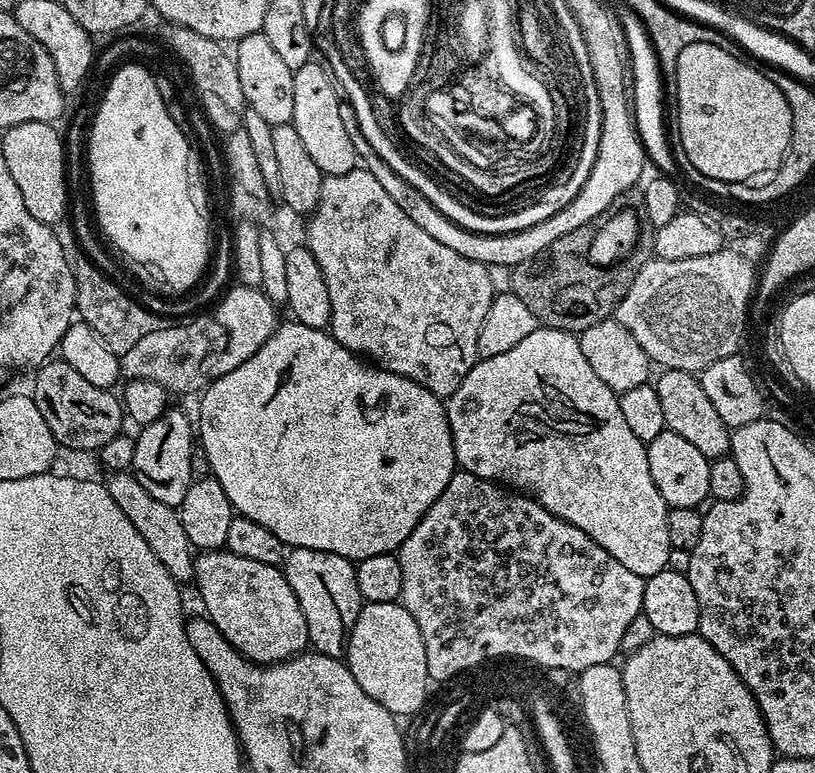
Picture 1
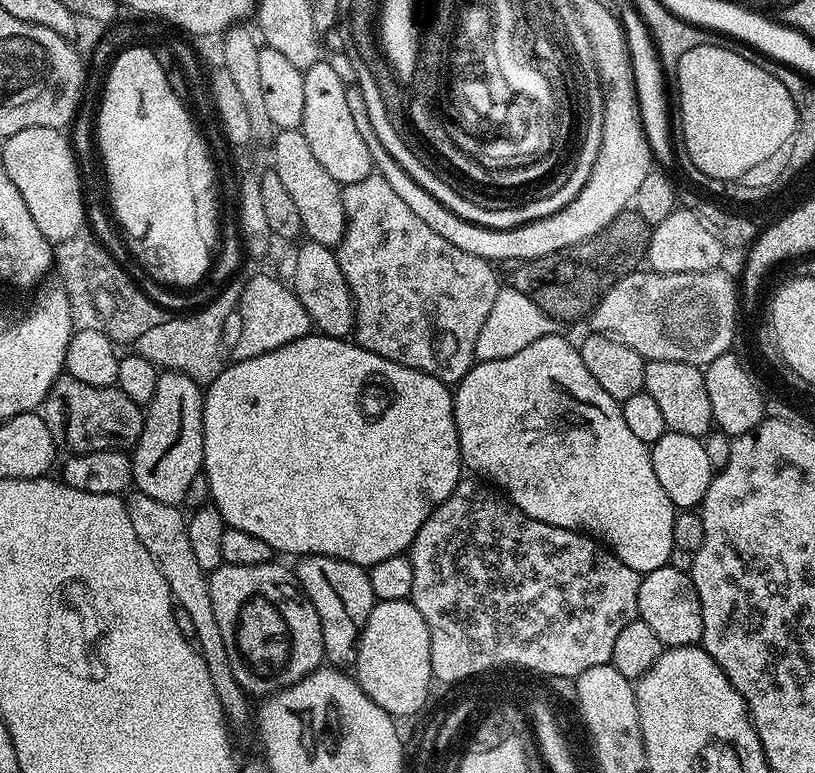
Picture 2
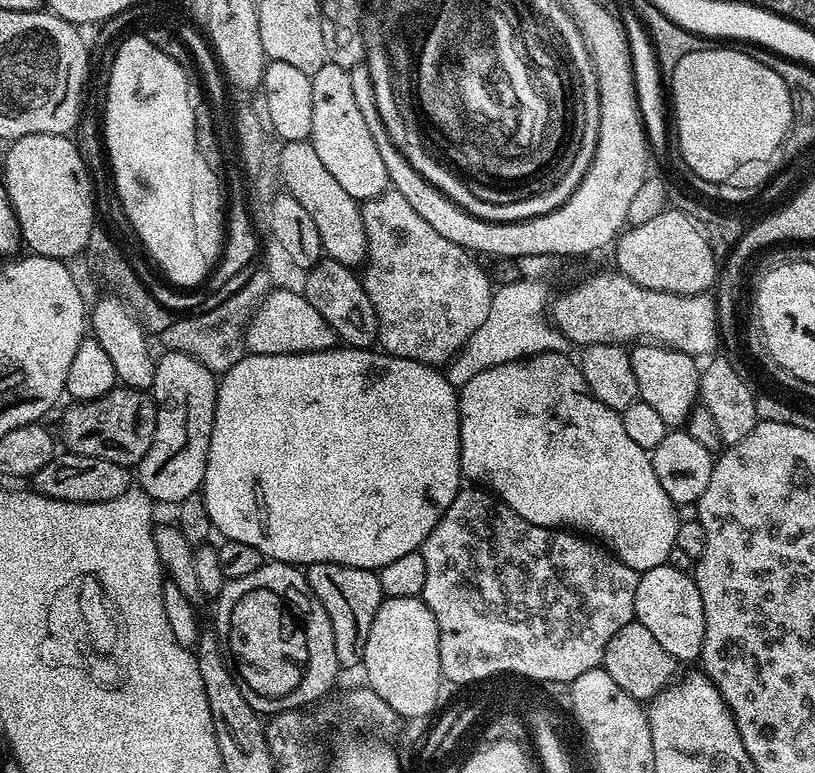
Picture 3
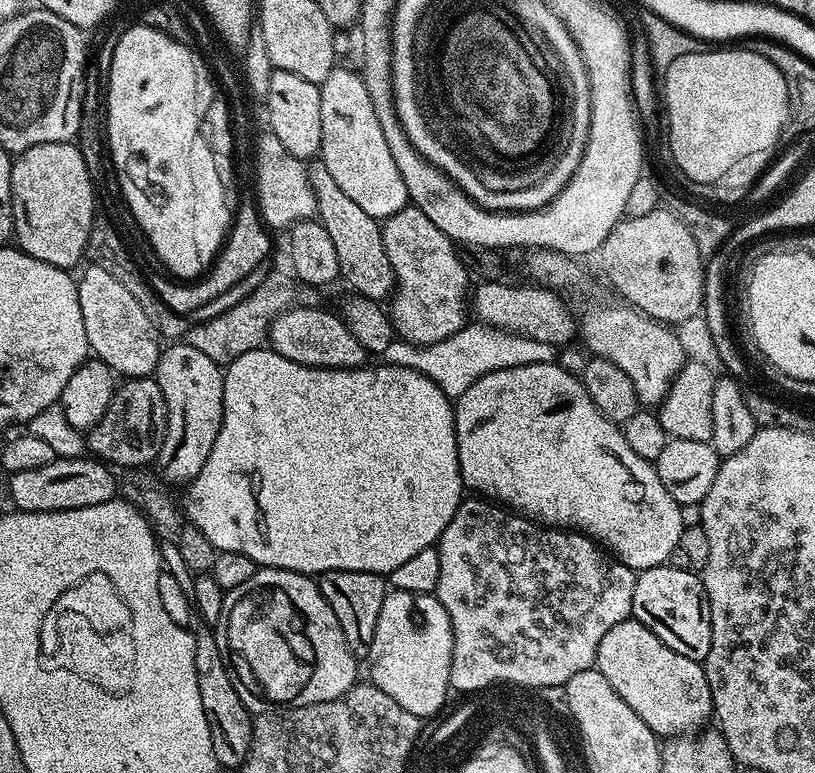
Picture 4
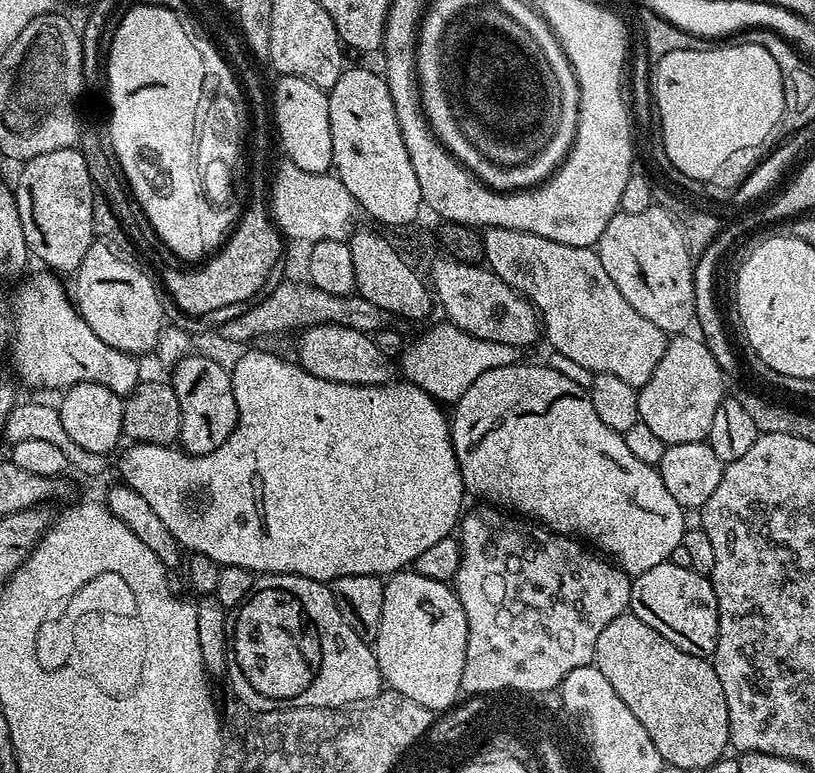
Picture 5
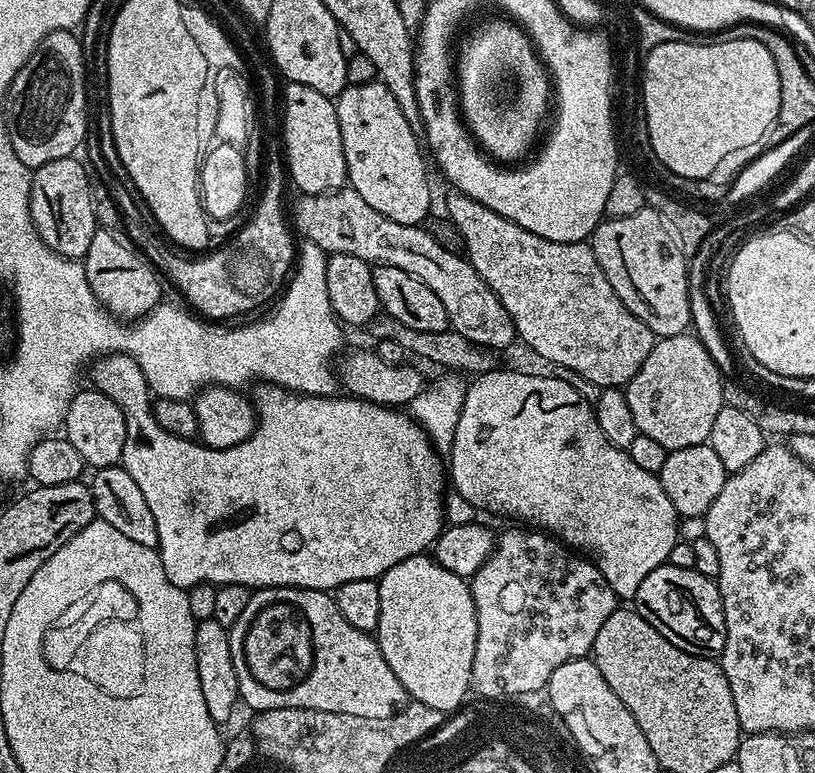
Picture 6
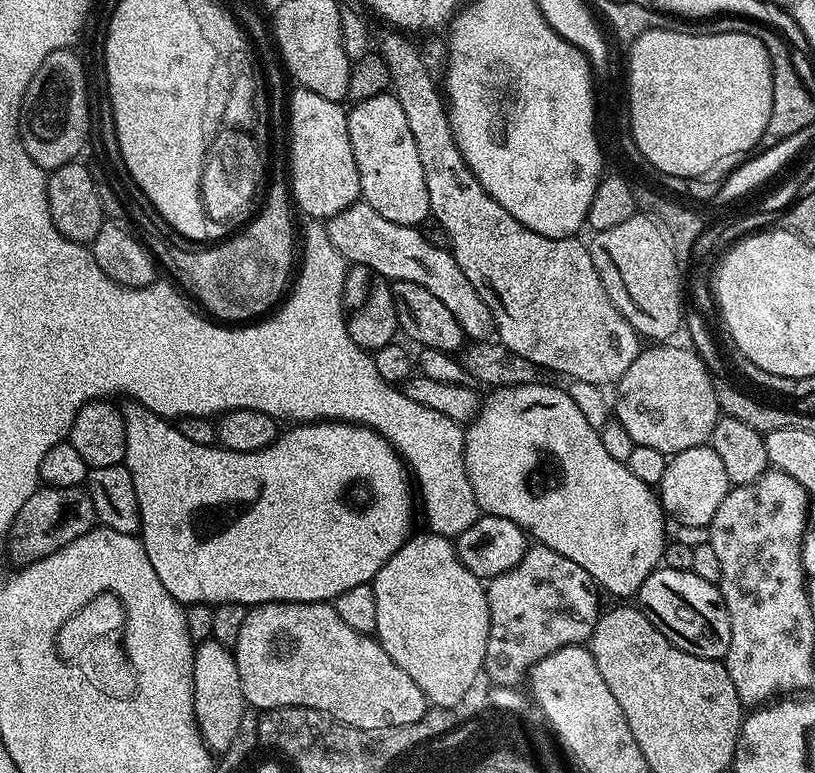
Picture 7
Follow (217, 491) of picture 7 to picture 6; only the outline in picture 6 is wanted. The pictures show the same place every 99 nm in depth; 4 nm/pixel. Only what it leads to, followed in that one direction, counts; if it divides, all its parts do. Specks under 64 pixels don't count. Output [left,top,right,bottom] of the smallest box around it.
[90,352,446,592]

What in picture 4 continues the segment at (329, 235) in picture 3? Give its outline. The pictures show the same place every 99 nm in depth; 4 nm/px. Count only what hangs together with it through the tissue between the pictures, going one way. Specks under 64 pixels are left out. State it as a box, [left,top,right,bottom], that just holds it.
[307,162,396,302]

